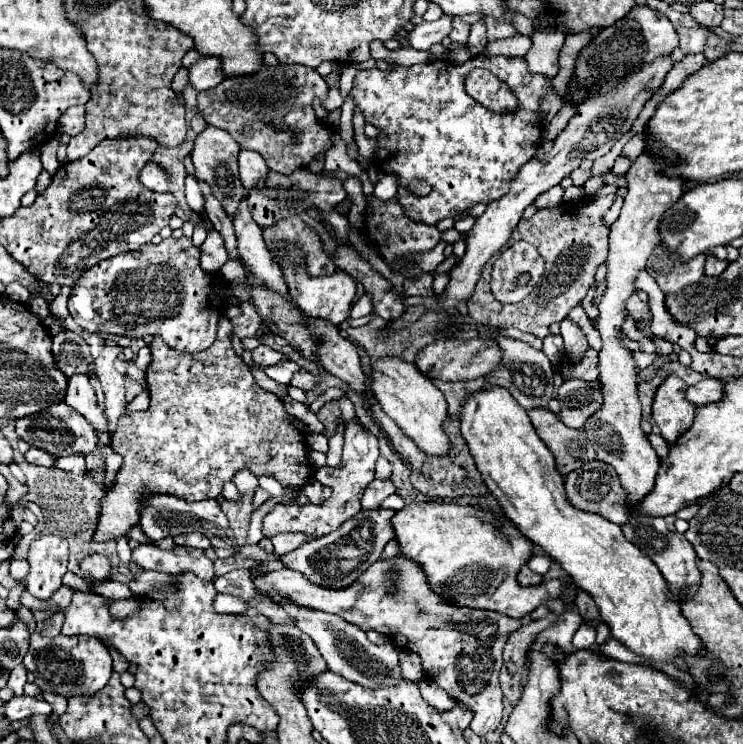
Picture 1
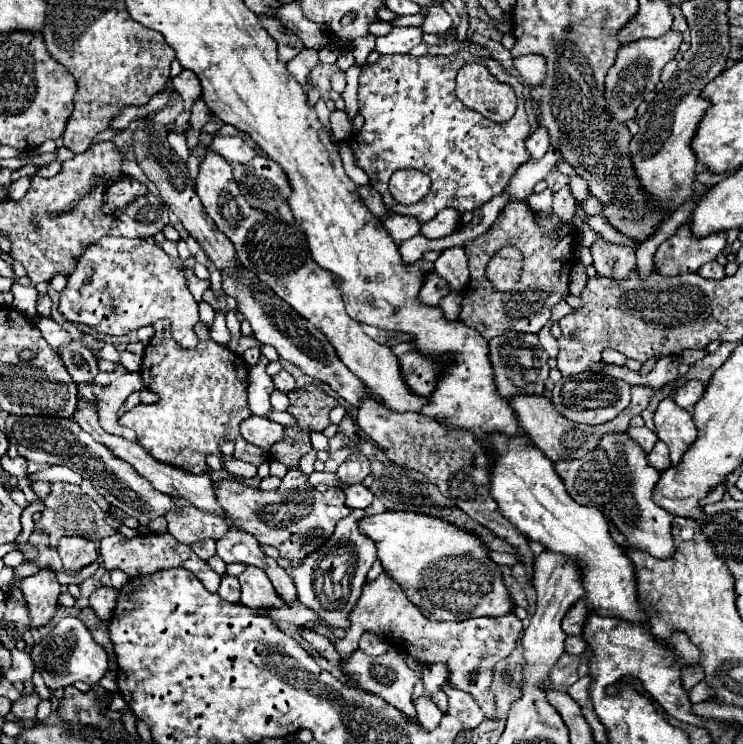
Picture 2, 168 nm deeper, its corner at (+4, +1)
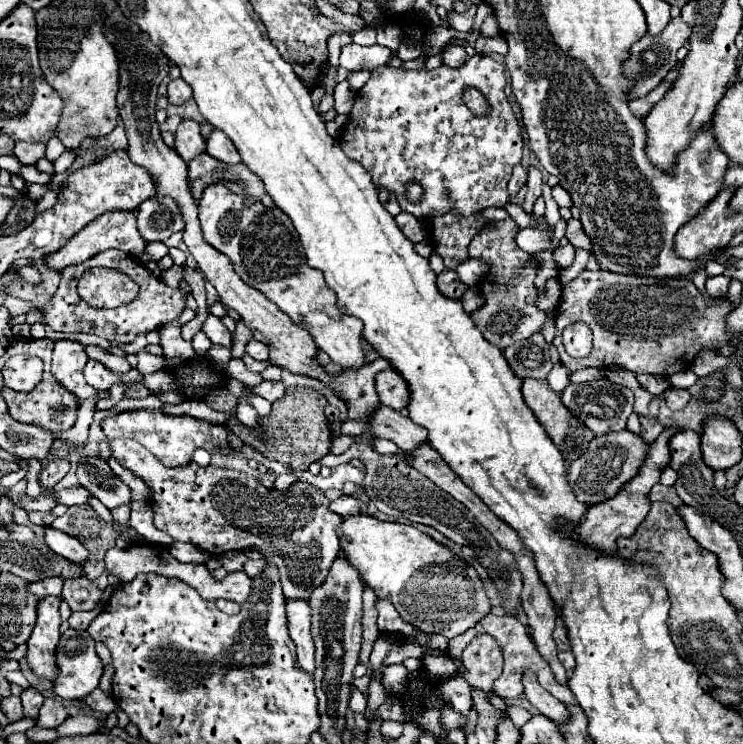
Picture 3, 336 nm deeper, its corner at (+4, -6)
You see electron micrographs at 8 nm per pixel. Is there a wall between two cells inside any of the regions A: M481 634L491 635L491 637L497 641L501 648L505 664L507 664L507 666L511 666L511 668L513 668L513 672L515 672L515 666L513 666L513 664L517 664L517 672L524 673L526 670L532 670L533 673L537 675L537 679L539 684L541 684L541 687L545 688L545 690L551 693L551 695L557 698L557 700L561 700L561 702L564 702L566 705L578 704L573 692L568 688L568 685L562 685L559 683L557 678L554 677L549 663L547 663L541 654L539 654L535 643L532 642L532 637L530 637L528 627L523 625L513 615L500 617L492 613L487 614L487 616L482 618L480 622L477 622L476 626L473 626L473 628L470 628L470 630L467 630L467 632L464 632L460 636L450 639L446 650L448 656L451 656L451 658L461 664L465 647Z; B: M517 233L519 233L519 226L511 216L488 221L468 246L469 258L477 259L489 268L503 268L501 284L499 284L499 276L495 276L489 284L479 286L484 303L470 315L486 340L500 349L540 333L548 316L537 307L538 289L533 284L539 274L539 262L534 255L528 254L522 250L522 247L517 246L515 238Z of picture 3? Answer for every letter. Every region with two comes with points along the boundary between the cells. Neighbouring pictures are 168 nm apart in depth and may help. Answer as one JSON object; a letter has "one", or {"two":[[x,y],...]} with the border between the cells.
{"A":"one","B":"one"}

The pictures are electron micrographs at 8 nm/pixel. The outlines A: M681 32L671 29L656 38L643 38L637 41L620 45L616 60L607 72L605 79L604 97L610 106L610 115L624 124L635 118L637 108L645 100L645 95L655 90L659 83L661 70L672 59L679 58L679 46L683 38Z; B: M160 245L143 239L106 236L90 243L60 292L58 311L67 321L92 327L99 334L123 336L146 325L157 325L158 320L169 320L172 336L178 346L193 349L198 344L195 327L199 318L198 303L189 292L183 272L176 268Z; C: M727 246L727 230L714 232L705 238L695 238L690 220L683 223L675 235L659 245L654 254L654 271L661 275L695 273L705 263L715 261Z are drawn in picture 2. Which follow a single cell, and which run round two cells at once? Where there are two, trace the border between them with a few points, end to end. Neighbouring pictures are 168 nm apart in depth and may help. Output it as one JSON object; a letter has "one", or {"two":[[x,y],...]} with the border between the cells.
{"A":"one","B":"one","C":"one"}

